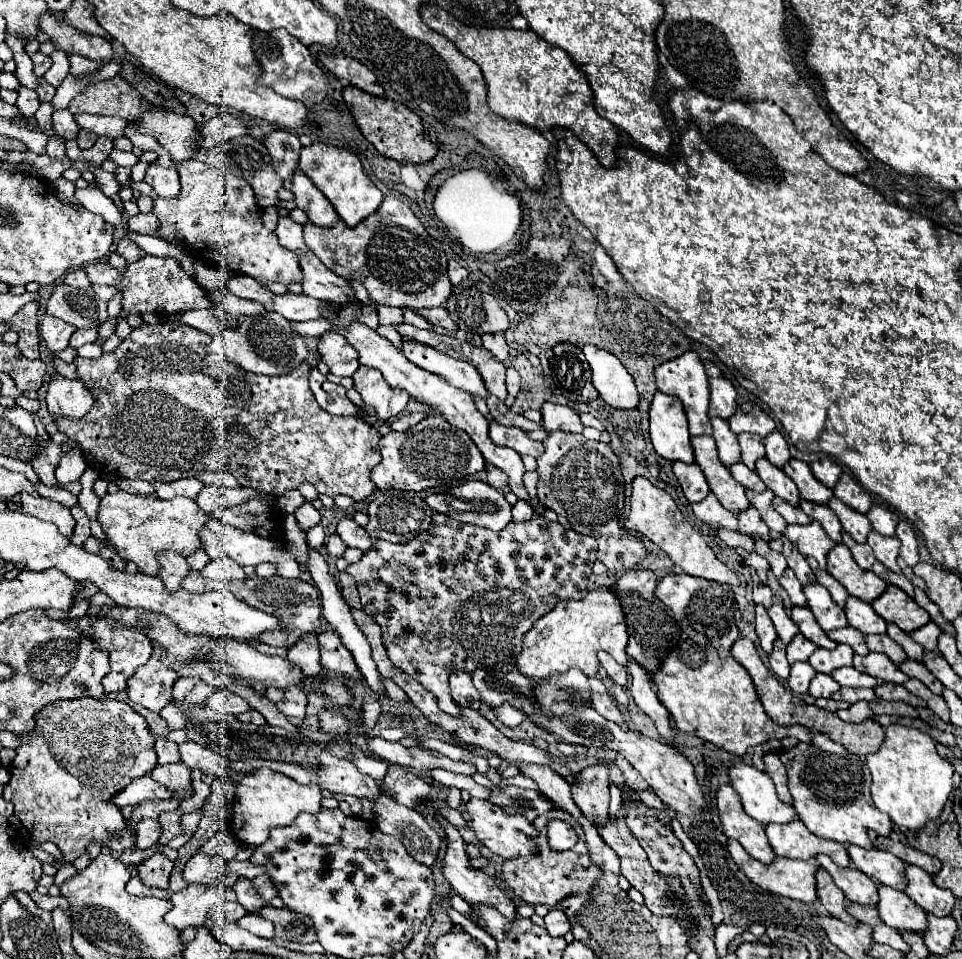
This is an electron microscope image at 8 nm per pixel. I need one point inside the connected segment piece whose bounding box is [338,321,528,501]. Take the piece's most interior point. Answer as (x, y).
(456, 405)

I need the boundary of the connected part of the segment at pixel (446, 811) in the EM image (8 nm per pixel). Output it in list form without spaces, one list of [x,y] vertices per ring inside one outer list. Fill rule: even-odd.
[[[445,807],[439,812],[446,820],[452,823],[454,827],[466,827],[466,821],[464,821],[464,817],[462,817],[462,813],[460,813],[460,811],[450,807]]]

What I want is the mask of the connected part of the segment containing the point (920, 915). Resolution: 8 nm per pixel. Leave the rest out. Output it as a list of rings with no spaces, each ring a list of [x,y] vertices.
[[[878,885],[880,901],[878,901],[878,913],[880,919],[898,931],[914,931],[924,933],[926,931],[926,911],[918,907],[906,893],[890,889],[886,885]]]

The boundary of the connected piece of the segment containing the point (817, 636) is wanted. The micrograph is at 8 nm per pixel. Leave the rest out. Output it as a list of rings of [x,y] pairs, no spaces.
[[[794,605],[790,617],[792,617],[792,621],[798,625],[798,629],[802,631],[802,635],[804,635],[806,639],[810,639],[812,643],[816,643],[818,647],[824,647],[824,649],[834,649],[834,647],[836,647],[836,643],[830,641],[830,639],[826,637],[826,633],[816,625],[816,619],[814,619],[814,615],[812,615],[812,611],[810,611],[808,607],[798,607],[798,605]]]

